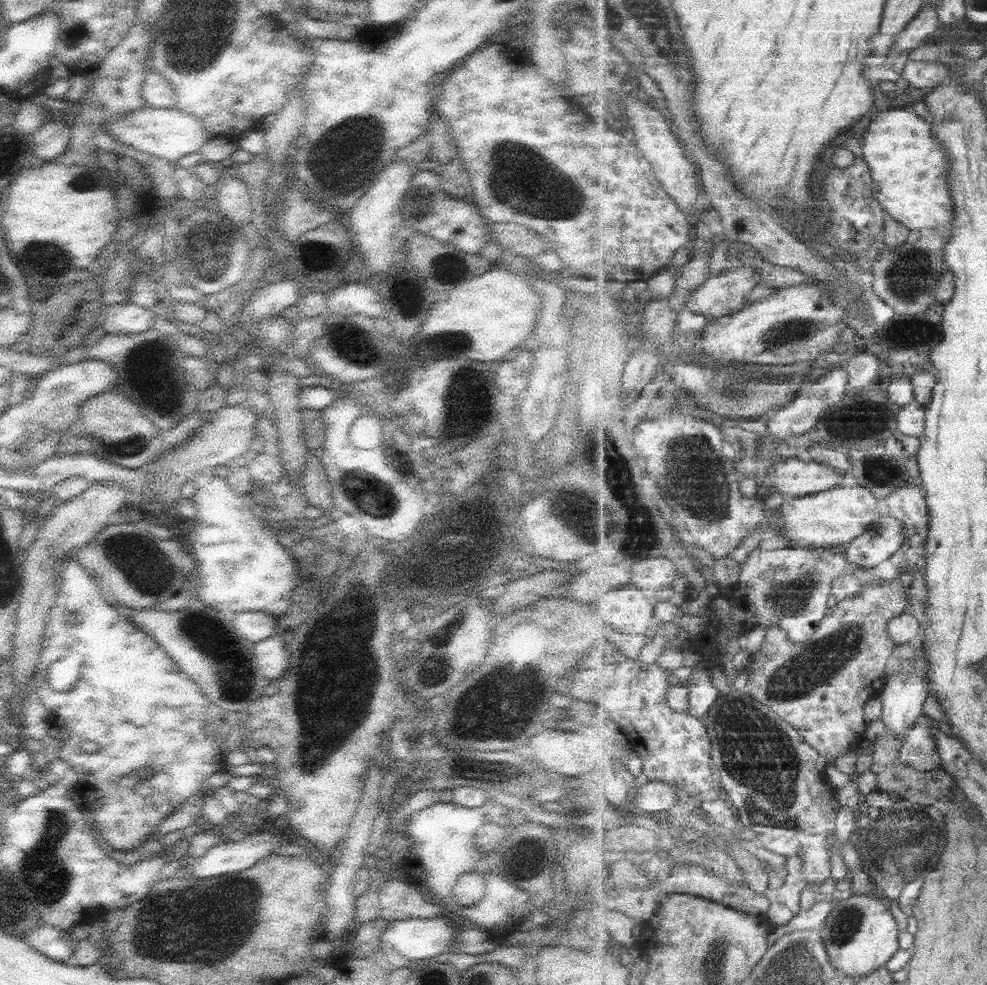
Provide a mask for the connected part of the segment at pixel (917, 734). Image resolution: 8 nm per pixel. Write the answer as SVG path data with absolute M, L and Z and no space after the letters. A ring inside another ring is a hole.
M924 715L906 734L907 738L901 751L902 762L906 766L924 772L942 768L935 724L937 720Z

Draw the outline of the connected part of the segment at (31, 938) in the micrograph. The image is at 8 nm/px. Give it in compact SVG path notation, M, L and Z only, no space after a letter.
M44 923L29 930L26 940L30 946L42 954L57 961L66 962L74 952L76 942L70 936L71 931L63 931L51 924Z

